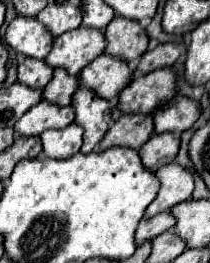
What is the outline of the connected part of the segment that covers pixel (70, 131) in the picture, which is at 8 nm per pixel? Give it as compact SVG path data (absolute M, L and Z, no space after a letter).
M71 123L65 129L53 129L41 133L43 143L43 155L51 159L69 159L81 149L81 137L83 129L75 123Z

